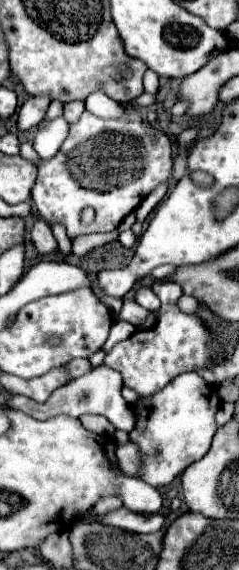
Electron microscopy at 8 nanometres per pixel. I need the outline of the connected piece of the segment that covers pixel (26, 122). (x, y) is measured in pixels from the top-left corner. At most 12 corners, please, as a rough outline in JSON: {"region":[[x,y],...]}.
{"region":[[30,97],[18,111],[18,131],[36,127],[50,105],[48,97]]}

